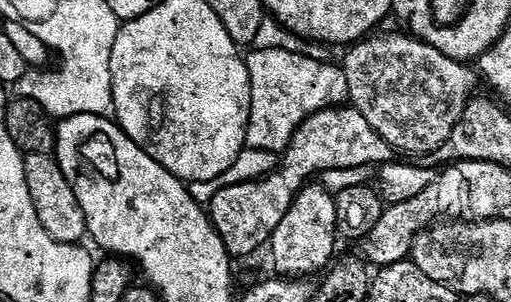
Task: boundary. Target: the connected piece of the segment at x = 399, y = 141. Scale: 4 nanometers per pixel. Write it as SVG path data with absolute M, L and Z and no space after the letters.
M390 32L387 36L378 35L379 34L374 34L367 39L359 40L357 44L353 45L353 47L347 51L350 53L347 54L346 61L341 61L340 67L342 72L348 78L348 90L350 91L348 97L349 103L361 114L364 122L368 122L368 126L372 126L372 130L376 130L376 134L380 134L380 138L384 138L384 142L388 142L391 148L397 150L399 153L415 152L418 156L424 155L425 152L430 152L430 154L437 153L440 145L450 140L452 130L456 130L456 126L460 122L464 110L475 95L474 87L480 84L479 77L476 75L473 67L467 66L461 60L453 60L444 54L440 54L440 50L436 50L432 45L426 44L424 41L409 34L403 34L403 36L401 36L398 32Z

